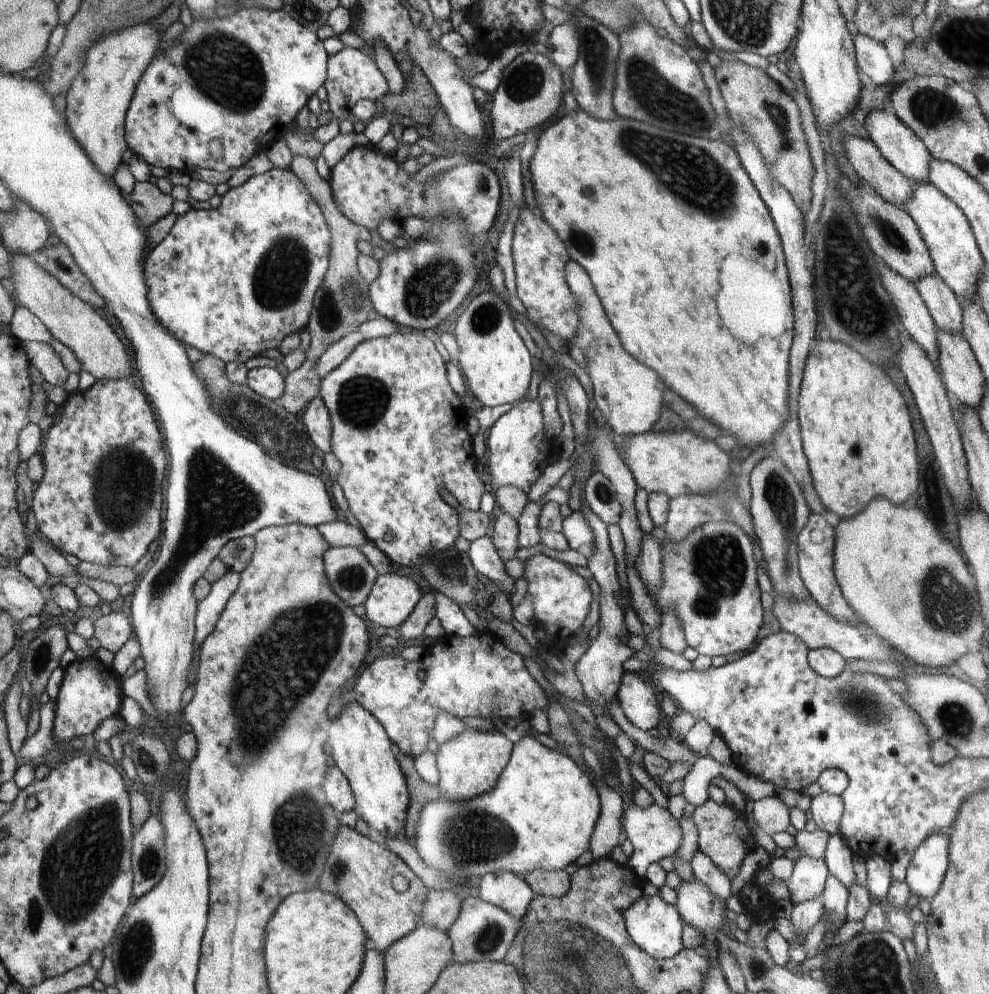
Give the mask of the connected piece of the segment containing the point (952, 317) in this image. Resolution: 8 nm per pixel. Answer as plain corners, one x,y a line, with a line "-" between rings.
938,273
926,274
913,285
929,307
937,330
944,330
948,334
962,333
962,306
954,291

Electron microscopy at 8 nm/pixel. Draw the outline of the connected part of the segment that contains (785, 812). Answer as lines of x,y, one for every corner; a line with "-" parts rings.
777,795
754,801
752,816
760,830
771,838
790,826
790,810

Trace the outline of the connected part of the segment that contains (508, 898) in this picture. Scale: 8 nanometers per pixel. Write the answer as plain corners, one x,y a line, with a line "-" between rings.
510,871
488,873
480,879
478,897
503,908
520,922
534,900
534,890
530,890
530,887
528,882

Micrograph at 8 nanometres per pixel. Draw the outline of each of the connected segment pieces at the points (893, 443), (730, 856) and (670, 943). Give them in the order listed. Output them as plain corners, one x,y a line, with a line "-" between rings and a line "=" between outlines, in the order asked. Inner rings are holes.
820,340
810,350
798,394
798,426
812,484
822,506
840,519
852,518
864,510
872,498
890,498
902,506
918,488
918,454
912,420
902,393
882,372
882,367
846,346
844,342
=
708,799
695,808
692,820
694,820
696,828
698,828
699,850
702,850
728,878
734,880
738,876
738,872
740,872
740,866
742,866
746,854
752,848
756,848
752,832
750,832
748,824
744,822
744,814
725,803
719,805
=
660,895
641,896
625,913
625,926
638,948
654,958
664,960
676,957
684,948
684,919
675,905
664,902

